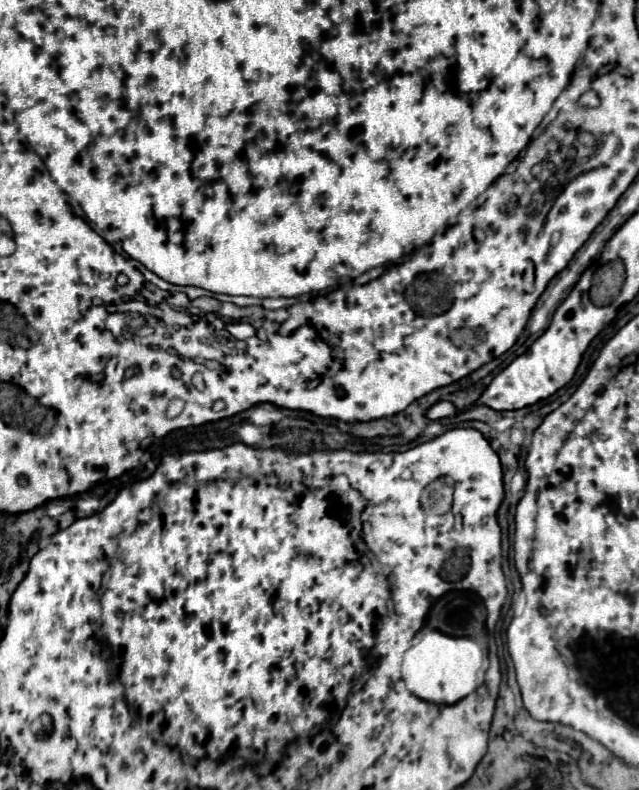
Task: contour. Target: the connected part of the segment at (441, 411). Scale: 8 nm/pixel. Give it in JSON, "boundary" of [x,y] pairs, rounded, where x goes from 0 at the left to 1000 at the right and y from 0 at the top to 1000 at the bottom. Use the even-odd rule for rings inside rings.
{"boundary":[[[687,508],[687,510],[681,510],[674,518],[671,518],[671,523],[668,523],[668,528],[671,530],[696,530],[696,528],[709,528],[712,525],[712,513],[706,510],[706,508]]]}

